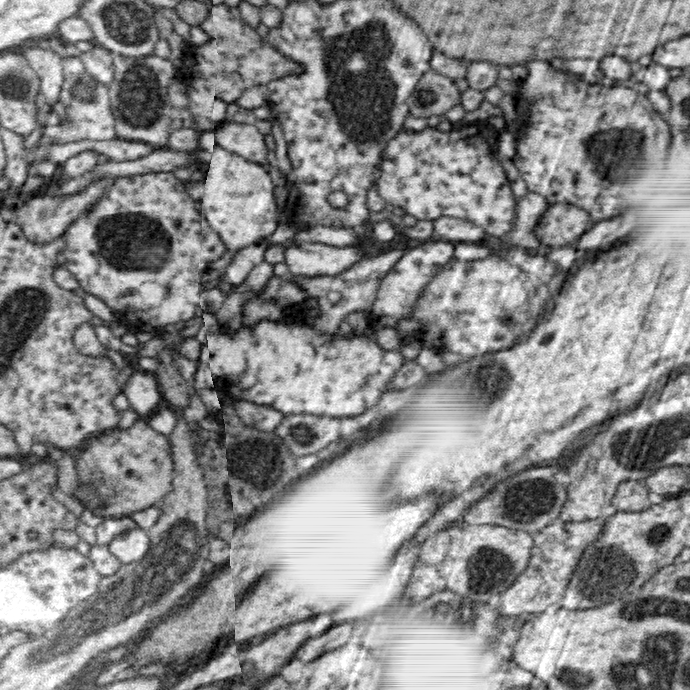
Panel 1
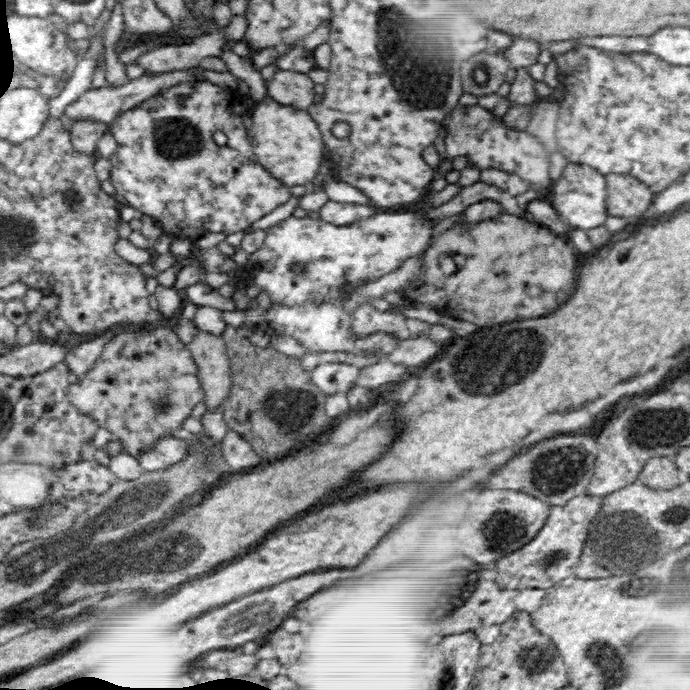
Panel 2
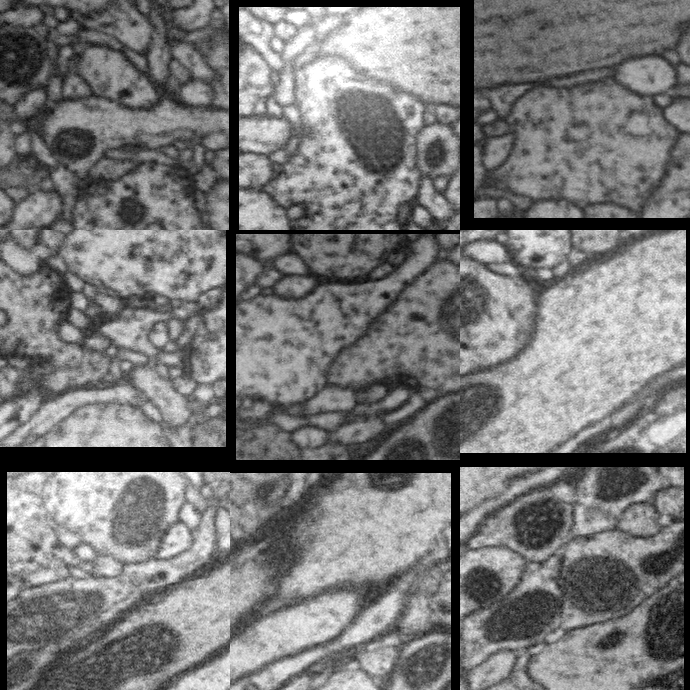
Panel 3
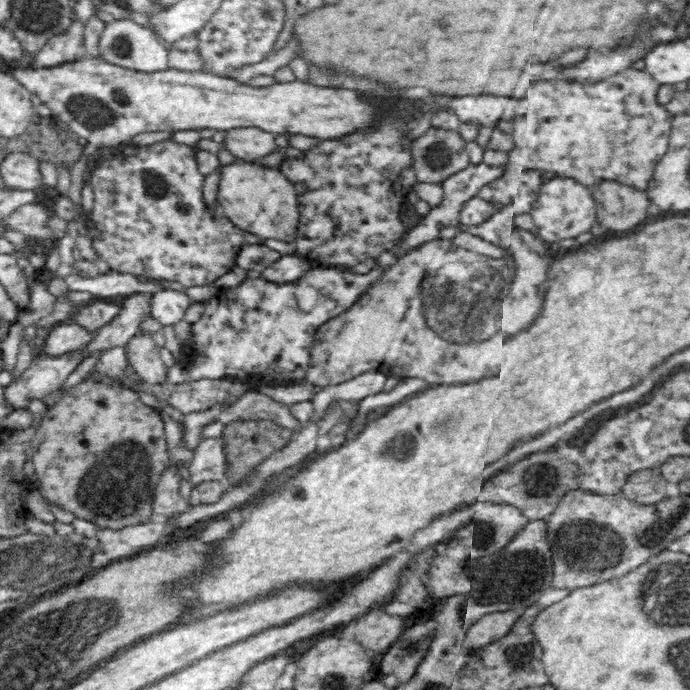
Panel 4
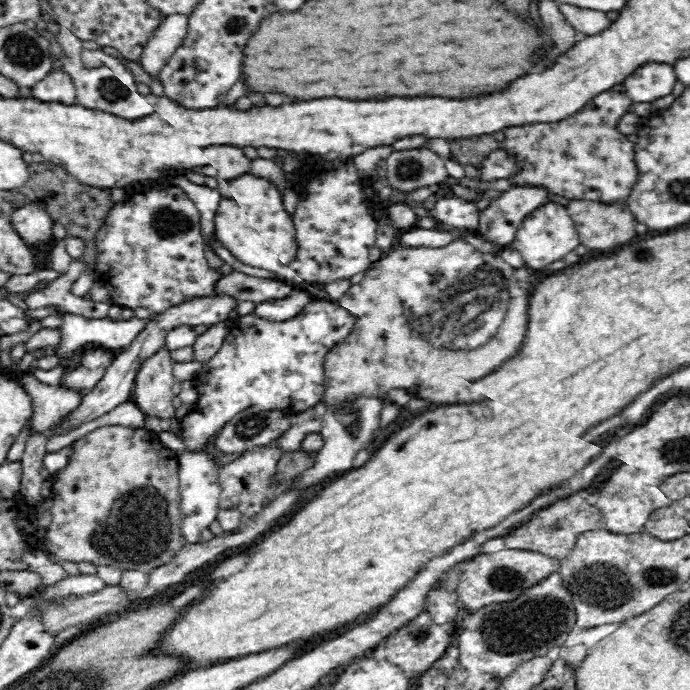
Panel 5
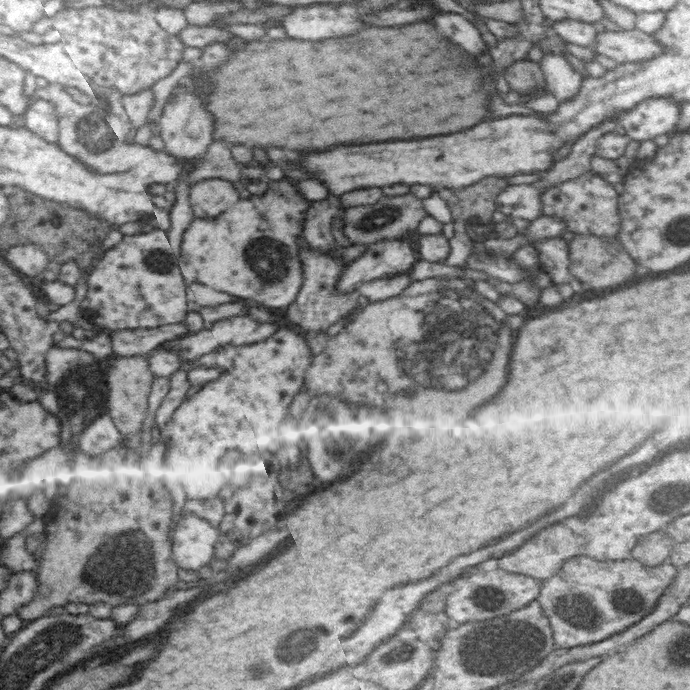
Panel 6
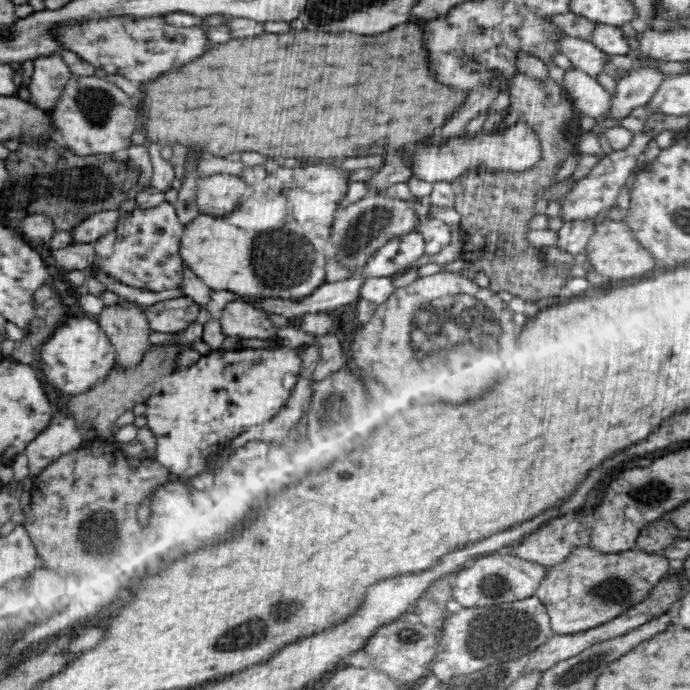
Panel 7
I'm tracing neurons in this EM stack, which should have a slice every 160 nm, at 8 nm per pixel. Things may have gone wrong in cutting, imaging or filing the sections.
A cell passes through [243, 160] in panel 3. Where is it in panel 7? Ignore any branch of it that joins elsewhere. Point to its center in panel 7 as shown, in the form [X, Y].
[219, 194]

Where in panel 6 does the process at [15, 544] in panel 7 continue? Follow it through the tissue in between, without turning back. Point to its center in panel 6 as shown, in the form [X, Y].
[22, 585]

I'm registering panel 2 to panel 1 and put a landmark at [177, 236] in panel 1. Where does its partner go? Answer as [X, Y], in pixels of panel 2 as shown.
[223, 143]

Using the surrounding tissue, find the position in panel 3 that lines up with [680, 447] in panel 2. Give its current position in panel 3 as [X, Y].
[651, 491]

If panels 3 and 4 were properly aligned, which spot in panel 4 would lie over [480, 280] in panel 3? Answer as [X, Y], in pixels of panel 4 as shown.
[488, 281]

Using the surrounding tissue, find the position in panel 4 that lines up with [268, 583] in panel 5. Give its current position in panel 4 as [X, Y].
[243, 553]

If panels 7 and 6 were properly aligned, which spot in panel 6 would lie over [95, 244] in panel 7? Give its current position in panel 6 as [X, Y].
[98, 277]

